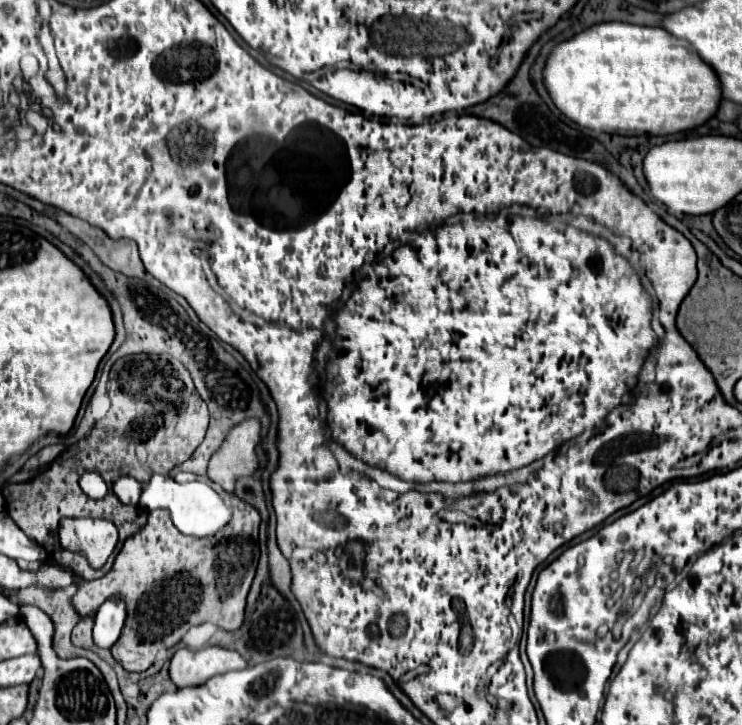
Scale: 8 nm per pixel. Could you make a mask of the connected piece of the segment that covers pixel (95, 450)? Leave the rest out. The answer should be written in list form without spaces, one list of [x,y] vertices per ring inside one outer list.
[[[132,355],[122,365],[112,369],[110,385],[112,385],[112,389],[110,389],[112,407],[110,407],[110,411],[106,413],[104,419],[96,421],[90,437],[78,441],[72,447],[72,453],[62,453],[58,459],[54,459],[50,469],[46,469],[42,475],[36,475],[30,483],[28,481],[26,483],[10,483],[2,489],[8,515],[14,519],[14,523],[18,523],[18,527],[32,541],[38,541],[38,545],[46,551],[48,559],[52,559],[60,565],[72,567],[74,573],[78,573],[82,579],[88,579],[88,581],[104,577],[112,569],[114,557],[102,569],[92,569],[82,555],[72,555],[72,553],[68,553],[60,547],[60,541],[58,541],[58,535],[56,535],[58,521],[62,517],[98,517],[98,519],[112,521],[120,531],[120,543],[114,551],[114,555],[118,555],[122,543],[146,525],[146,515],[142,515],[140,509],[122,509],[124,505],[116,499],[116,495],[112,491],[108,491],[108,495],[100,501],[90,499],[78,485],[82,471],[98,471],[108,487],[112,487],[112,483],[122,475],[130,475],[130,477],[138,479],[140,483],[148,483],[154,473],[168,473],[172,467],[184,463],[194,453],[194,449],[202,443],[206,429],[208,429],[206,403],[198,397],[188,369],[178,359],[174,359],[170,355]]]

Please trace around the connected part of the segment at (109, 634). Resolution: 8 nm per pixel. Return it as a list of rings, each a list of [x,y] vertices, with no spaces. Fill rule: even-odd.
[[[112,597],[110,601],[106,601],[98,609],[94,619],[94,643],[102,649],[110,649],[120,637],[124,619],[126,619],[124,601],[120,597]]]

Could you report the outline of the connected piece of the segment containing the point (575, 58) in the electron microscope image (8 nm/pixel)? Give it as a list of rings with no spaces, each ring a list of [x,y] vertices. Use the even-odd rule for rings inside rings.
[[[620,21],[594,25],[558,45],[546,63],[544,81],[552,101],[568,119],[588,129],[626,137],[664,137],[700,127],[716,115],[722,101],[714,69],[710,69],[710,65],[706,65],[706,61],[694,53],[692,45],[686,45],[686,41],[674,41],[674,37],[670,37],[670,33],[664,29]]]

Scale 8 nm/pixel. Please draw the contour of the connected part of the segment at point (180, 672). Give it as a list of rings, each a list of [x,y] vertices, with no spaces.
[[[208,647],[192,653],[190,649],[178,649],[170,661],[170,679],[176,687],[204,685],[210,677],[246,669],[246,661],[236,651],[222,647]]]

